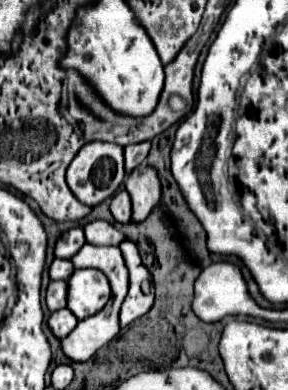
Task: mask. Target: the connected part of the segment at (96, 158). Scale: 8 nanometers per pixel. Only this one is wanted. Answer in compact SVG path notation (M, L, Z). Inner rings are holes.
M88 142L80 148L80 152L74 156L74 160L66 172L68 186L80 202L84 202L88 206L96 206L116 194L116 190L120 188L120 184L124 182L124 176L126 176L122 150L124 150L122 146L112 144L112 142Z

